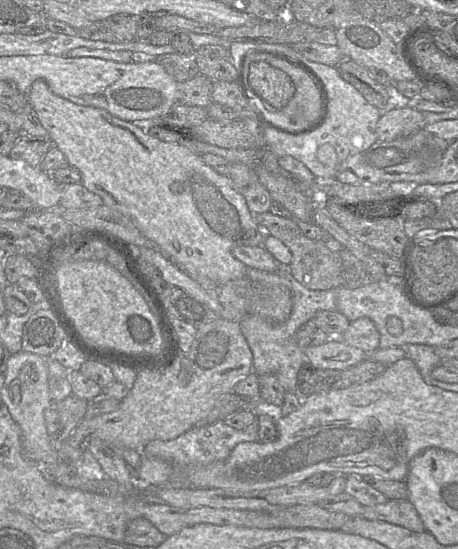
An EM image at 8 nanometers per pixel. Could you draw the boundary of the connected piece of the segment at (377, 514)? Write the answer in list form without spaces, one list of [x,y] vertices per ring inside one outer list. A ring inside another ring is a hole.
[[[388,500],[383,504],[365,506],[361,517],[403,526],[415,532],[426,531],[417,510],[408,500]]]

